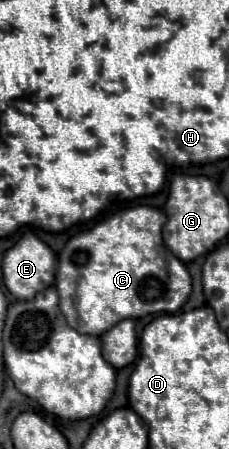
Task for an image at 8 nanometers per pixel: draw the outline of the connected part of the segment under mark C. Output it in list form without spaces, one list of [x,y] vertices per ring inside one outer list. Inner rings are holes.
[[[133,206],[107,216],[87,232],[75,234],[71,240],[67,240],[67,244],[59,252],[55,288],[61,298],[61,312],[73,330],[81,334],[101,336],[105,330],[109,330],[109,326],[115,326],[125,318],[141,318],[159,312],[173,314],[185,304],[191,294],[191,276],[185,264],[175,258],[163,244],[161,228],[165,222],[167,218],[161,210],[151,206]]]

